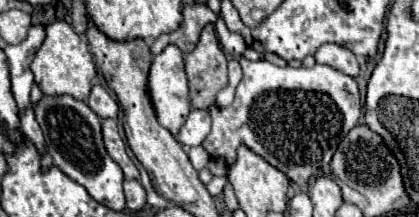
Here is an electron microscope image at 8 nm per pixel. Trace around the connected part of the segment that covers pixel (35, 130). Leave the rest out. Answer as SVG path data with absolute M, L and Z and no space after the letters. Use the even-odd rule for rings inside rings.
M32 108L24 110L24 114L22 114L22 118L20 118L20 124L22 124L22 132L36 144L38 152L44 154L44 152L46 152L44 136L42 136L42 132L40 132L40 126L38 126L38 122L36 122L36 116L34 116Z

